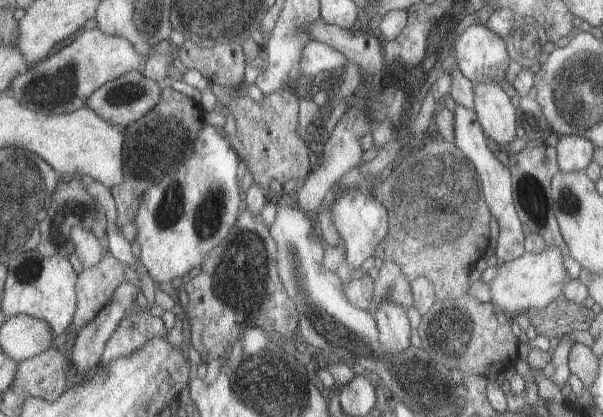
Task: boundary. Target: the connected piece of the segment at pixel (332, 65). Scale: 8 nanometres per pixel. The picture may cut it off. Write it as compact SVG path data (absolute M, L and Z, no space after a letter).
M307 41L305 49L301 51L299 69L303 75L303 81L317 81L323 71L337 71L343 67L349 59L335 51L333 47L319 43L319 41Z

